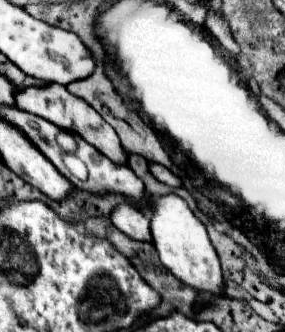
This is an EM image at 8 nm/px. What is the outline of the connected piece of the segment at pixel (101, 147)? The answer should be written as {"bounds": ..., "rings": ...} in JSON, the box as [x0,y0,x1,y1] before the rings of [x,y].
{"bounds":[16,84,128,166],"rings":[[[48,84],[44,88],[24,88],[16,96],[16,104],[18,104],[20,110],[26,110],[30,114],[36,114],[36,116],[40,116],[44,120],[50,120],[52,124],[56,124],[58,128],[62,128],[66,132],[72,132],[72,134],[82,136],[90,146],[94,146],[100,154],[104,154],[114,164],[122,166],[122,164],[128,162],[128,154],[122,148],[120,138],[114,132],[114,128],[90,104],[86,104],[82,98],[72,96],[64,86],[60,86],[60,84]]]}

